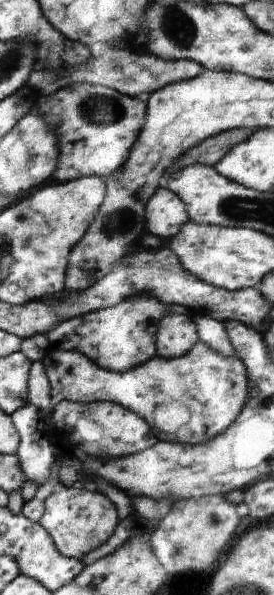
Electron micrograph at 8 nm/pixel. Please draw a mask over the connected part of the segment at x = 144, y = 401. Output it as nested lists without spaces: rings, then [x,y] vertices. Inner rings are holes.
[[[197,341],[182,357],[166,359],[156,355],[144,365],[124,373],[102,369],[102,366],[90,361],[86,354],[76,350],[53,351],[51,355],[44,355],[41,362],[51,385],[52,410],[62,400],[81,404],[111,401],[133,410],[154,428],[152,419],[156,407],[176,403],[178,407],[188,409],[190,419],[176,433],[155,430],[157,437],[164,442],[196,445],[218,437],[237,420],[249,399],[249,375],[244,362],[237,356],[224,357],[216,353],[203,341]]]

